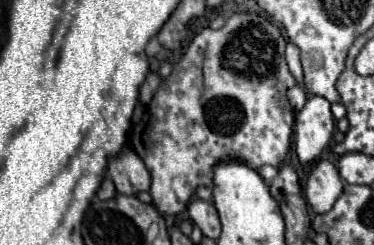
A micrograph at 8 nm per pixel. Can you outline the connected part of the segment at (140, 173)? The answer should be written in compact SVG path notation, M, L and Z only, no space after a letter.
M124 146L118 156L108 158L108 176L120 194L134 196L136 192L150 188L150 172L128 146Z

